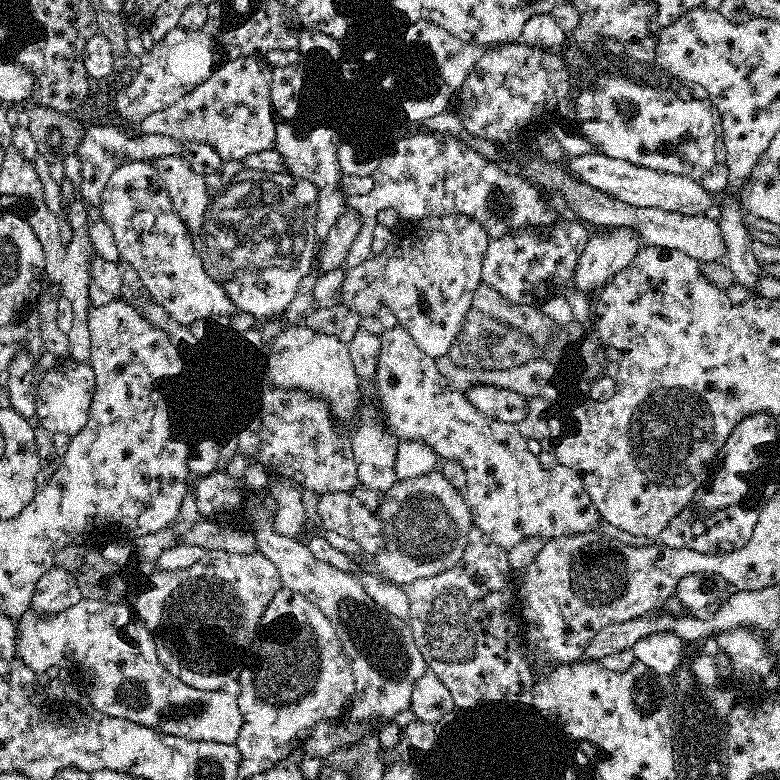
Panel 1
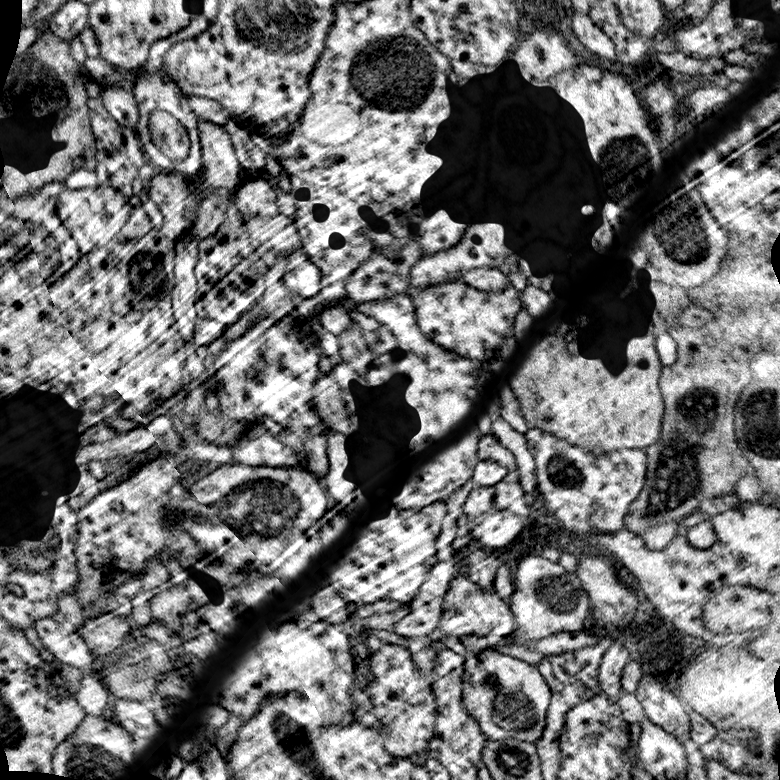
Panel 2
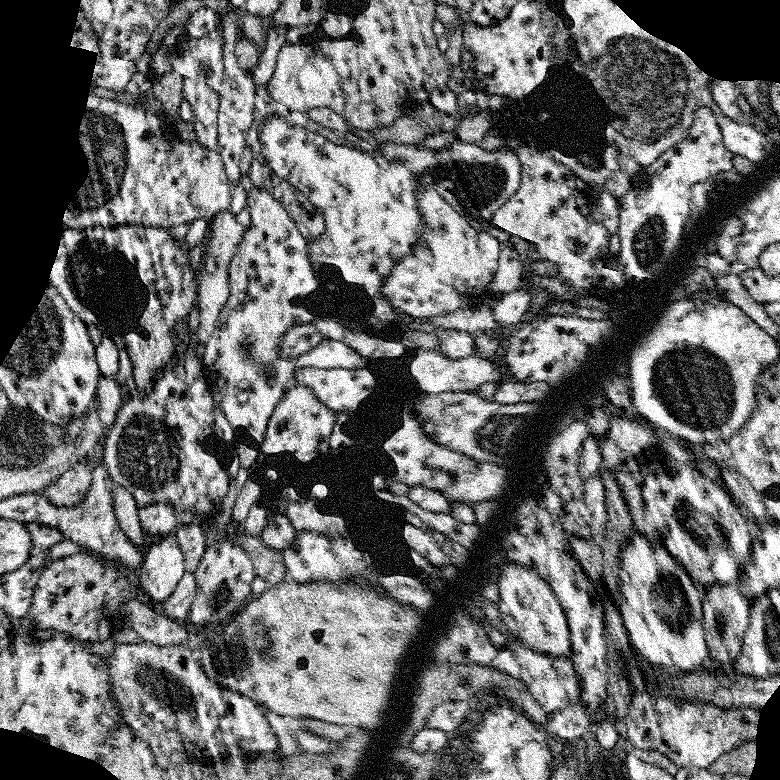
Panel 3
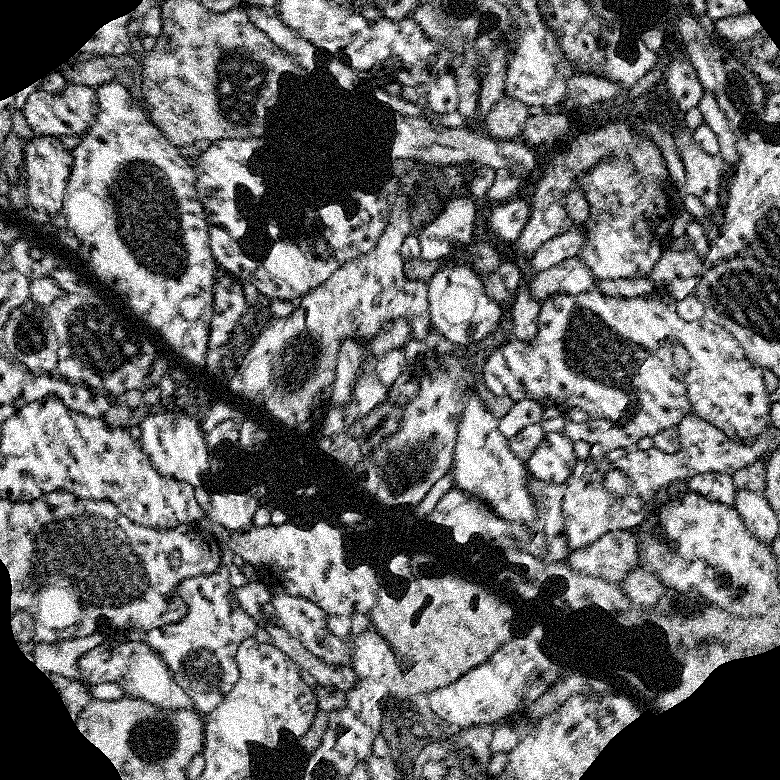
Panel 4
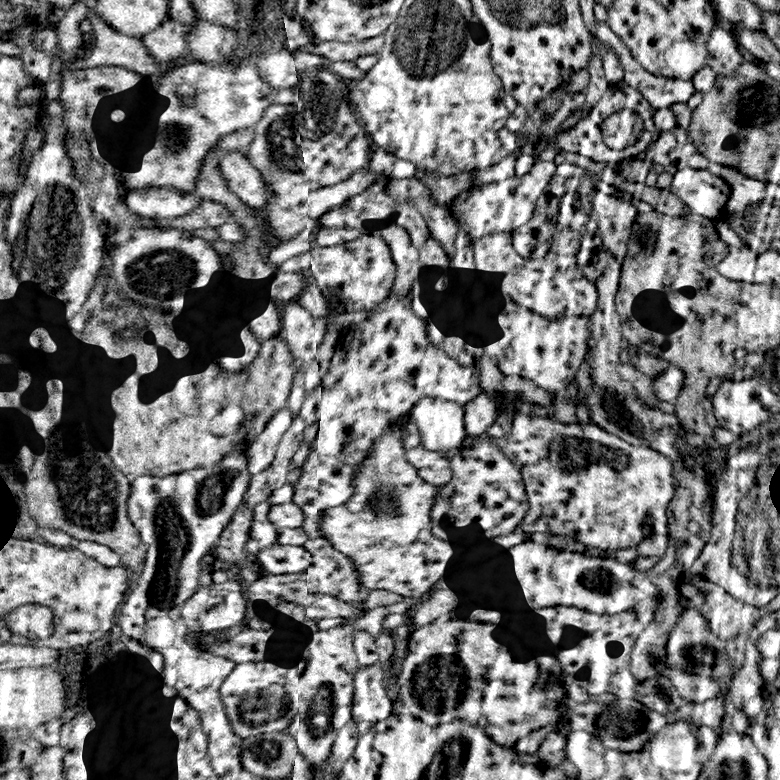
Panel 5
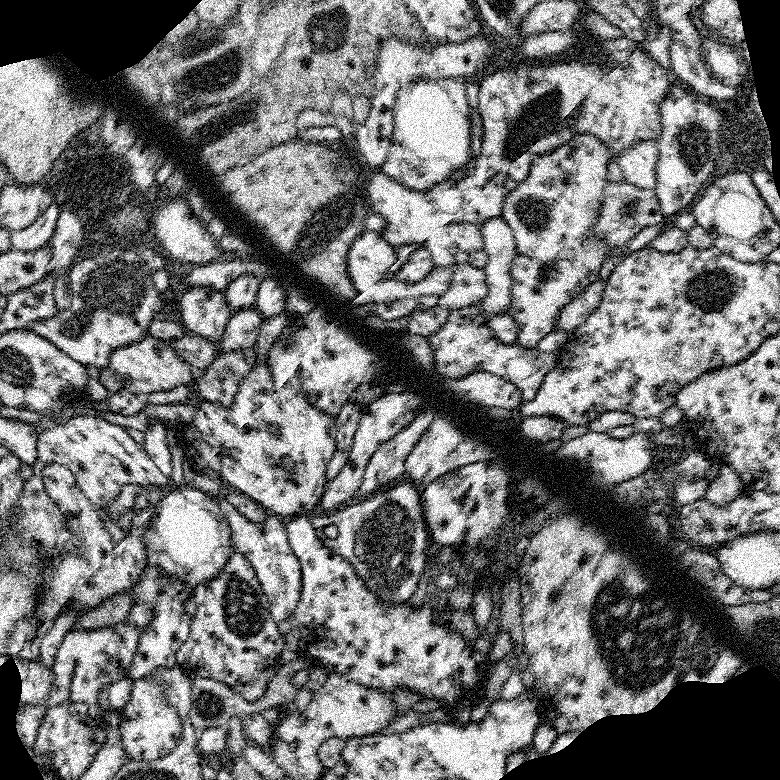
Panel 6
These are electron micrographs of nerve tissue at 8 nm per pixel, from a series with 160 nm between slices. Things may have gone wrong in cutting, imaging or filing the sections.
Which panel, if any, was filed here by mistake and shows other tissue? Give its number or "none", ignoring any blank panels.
1

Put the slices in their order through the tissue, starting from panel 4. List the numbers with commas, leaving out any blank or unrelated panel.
4, 6, 2, 5, 3

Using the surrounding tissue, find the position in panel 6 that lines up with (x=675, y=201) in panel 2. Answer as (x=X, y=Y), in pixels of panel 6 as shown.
(x=430, y=54)

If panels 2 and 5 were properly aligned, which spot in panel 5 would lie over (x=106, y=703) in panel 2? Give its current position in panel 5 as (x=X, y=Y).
(x=721, y=705)

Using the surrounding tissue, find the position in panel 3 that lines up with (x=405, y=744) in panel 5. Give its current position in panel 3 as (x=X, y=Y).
(x=756, y=442)

